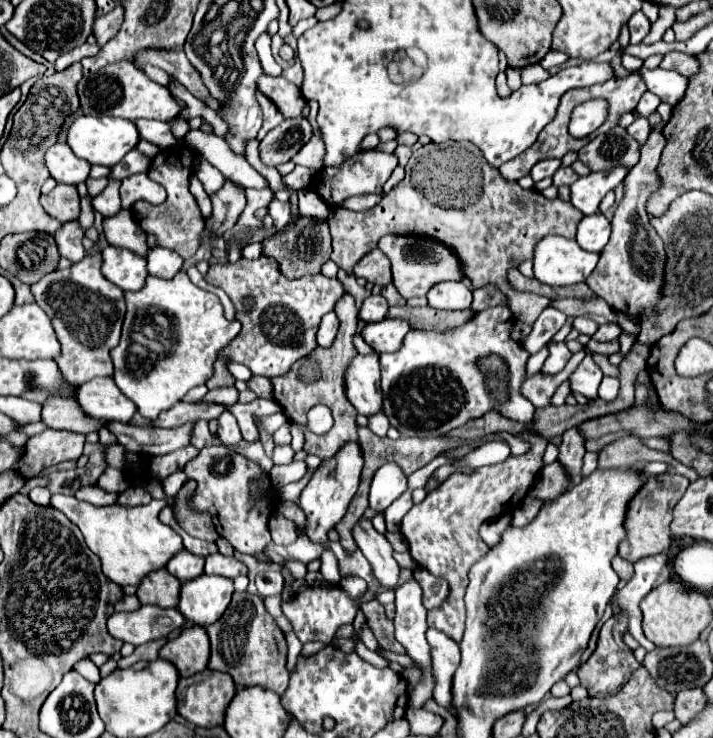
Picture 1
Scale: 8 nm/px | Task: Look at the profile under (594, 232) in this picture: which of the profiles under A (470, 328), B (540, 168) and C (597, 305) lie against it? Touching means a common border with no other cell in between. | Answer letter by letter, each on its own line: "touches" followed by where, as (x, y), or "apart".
A: apart
B: apart
C: apart

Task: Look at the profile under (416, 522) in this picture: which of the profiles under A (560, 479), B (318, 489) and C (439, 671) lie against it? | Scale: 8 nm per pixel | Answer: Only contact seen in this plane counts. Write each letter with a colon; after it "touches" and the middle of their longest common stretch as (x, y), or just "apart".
A: touches (536, 480)
B: apart
C: touches (445, 634)

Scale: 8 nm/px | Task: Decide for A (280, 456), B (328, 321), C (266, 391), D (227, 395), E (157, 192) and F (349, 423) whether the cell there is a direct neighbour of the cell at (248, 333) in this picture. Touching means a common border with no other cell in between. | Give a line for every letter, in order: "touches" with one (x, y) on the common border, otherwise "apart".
A: apart
B: touches (319, 326)
C: touches (262, 375)
D: apart
E: apart
F: touches (295, 363)

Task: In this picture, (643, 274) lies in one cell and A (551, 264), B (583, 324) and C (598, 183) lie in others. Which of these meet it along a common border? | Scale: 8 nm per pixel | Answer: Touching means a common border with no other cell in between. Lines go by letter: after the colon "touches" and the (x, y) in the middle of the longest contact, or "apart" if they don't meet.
A: touches (594, 268)
B: apart
C: touches (627, 175)

